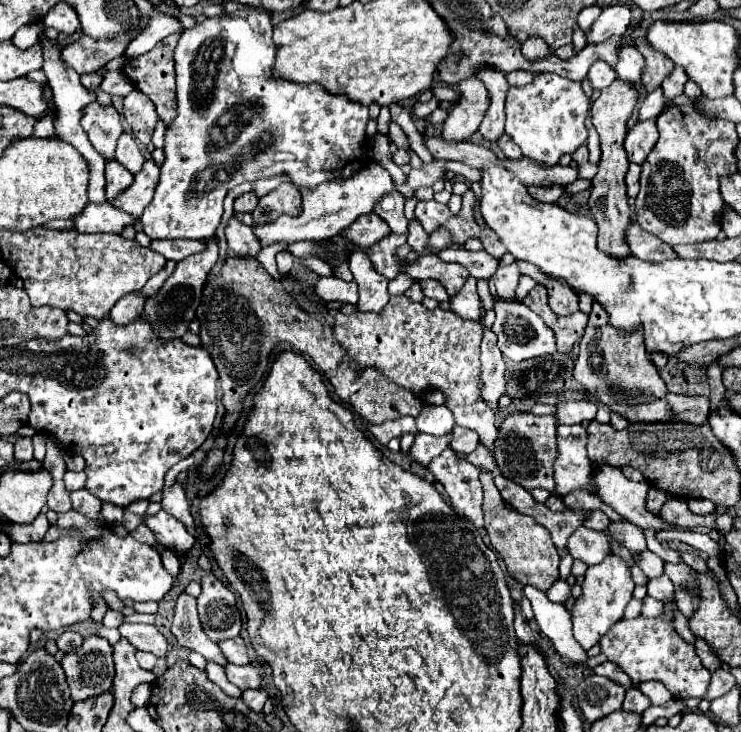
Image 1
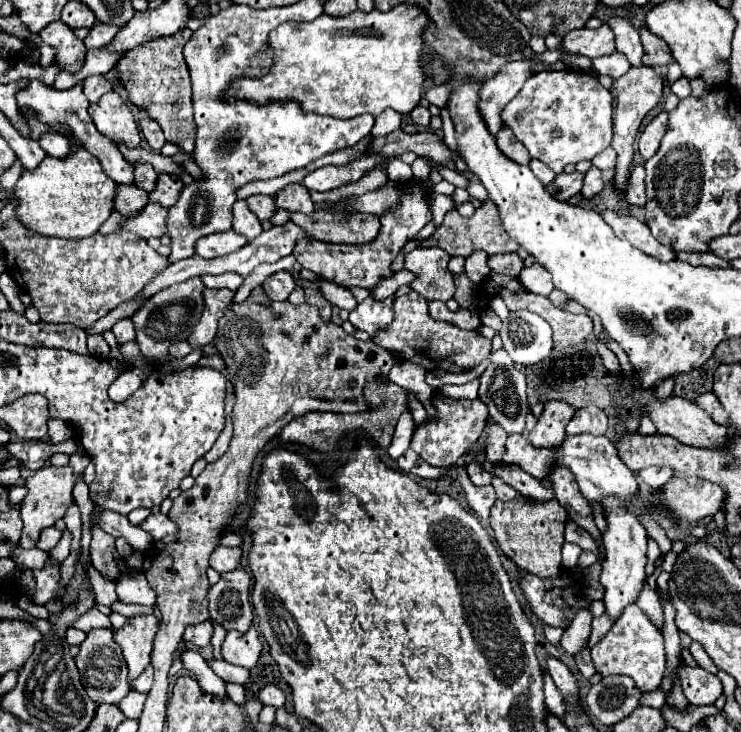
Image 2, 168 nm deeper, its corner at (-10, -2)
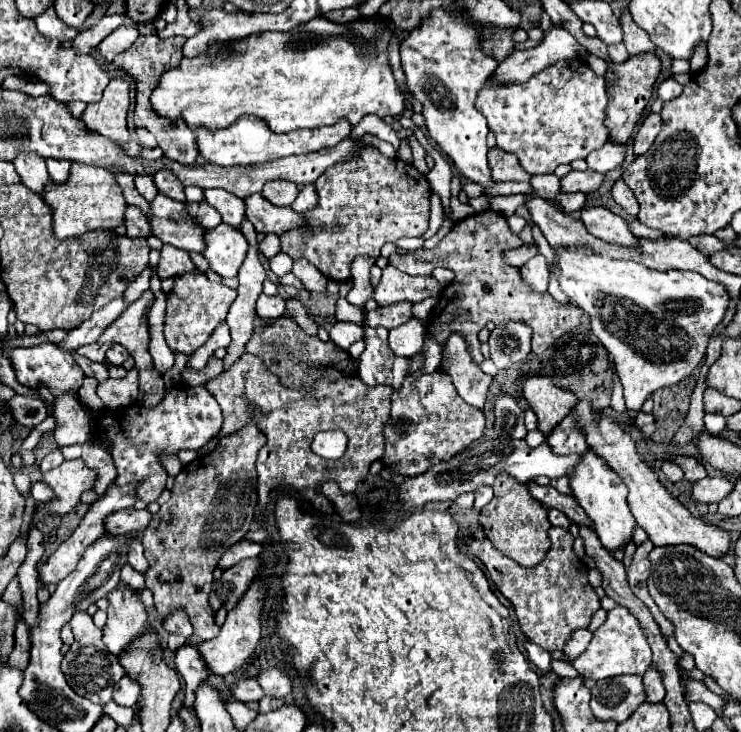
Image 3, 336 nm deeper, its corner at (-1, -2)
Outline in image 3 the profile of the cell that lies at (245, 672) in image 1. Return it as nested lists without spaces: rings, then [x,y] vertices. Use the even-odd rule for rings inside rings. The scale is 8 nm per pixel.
[[[191,645],[179,647],[179,651],[175,651],[175,669],[185,679],[184,704],[194,708],[195,687],[209,677],[209,671],[205,671],[205,663],[199,651]]]

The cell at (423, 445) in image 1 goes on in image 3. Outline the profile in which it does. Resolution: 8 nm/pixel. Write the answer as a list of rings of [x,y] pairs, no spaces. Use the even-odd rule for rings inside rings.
[[[411,373],[405,377],[399,389],[391,395],[391,411],[385,423],[385,453],[381,457],[383,467],[393,467],[397,475],[413,477],[433,467],[441,459],[451,459],[469,445],[473,445],[485,429],[483,411],[469,407],[453,387],[449,373]]]

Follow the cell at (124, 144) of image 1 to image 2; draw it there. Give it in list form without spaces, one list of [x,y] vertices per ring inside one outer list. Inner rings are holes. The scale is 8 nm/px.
[[[134,163],[134,183],[138,187],[142,187],[144,191],[152,191],[156,179],[158,173],[154,171],[154,167],[150,167],[150,163]]]

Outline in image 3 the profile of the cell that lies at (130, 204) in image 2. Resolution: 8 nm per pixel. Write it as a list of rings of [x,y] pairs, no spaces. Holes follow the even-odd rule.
[[[129,207],[129,211],[125,211],[125,227],[127,227],[127,237],[149,237],[151,235],[149,219],[141,215],[137,207]]]

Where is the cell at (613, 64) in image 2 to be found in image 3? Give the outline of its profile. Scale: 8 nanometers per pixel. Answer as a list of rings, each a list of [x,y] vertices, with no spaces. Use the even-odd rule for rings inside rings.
[[[615,43],[615,45],[609,45],[609,57],[615,63],[625,63],[629,59],[629,53],[623,43]]]

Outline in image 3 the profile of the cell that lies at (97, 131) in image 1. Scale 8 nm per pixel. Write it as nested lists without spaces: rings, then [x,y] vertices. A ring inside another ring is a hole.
[[[117,75],[107,85],[103,99],[93,105],[87,105],[83,123],[99,135],[105,135],[113,141],[125,141],[129,139],[127,111],[129,111],[129,81]]]

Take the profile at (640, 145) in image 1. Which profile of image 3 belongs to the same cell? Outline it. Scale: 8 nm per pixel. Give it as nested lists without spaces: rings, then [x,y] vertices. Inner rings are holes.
[[[651,113],[639,127],[637,135],[635,135],[635,141],[633,141],[633,151],[635,155],[643,155],[655,141],[655,137],[659,135],[661,131],[661,117]]]

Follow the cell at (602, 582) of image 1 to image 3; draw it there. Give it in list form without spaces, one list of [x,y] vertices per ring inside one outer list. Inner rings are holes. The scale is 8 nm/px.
[[[585,451],[579,463],[567,473],[567,477],[569,477],[569,487],[573,497],[589,515],[589,519],[595,523],[595,531],[601,545],[607,551],[615,551],[627,545],[627,541],[633,537],[633,529],[637,523],[633,521],[633,515],[627,507],[627,487],[619,479],[619,475],[601,457],[597,457],[597,453]]]

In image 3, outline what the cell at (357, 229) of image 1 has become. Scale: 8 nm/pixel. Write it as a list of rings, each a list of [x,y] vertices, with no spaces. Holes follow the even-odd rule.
[[[251,195],[249,199],[245,199],[245,207],[245,213],[257,233],[283,235],[285,231],[305,225],[299,213],[289,207],[277,207],[269,203],[263,195]]]

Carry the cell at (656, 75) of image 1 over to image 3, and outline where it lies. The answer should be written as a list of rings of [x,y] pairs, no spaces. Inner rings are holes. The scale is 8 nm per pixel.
[[[627,9],[621,11],[619,21],[621,21],[621,29],[623,29],[623,43],[625,43],[627,51],[629,51],[629,55],[639,55],[639,53],[647,53],[647,51],[653,53],[655,51],[653,43],[649,43],[649,35],[645,35],[645,31],[641,31],[633,23]]]

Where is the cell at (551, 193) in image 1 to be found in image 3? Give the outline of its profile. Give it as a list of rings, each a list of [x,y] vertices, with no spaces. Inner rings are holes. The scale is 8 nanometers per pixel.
[[[571,171],[567,177],[561,179],[561,191],[563,193],[593,193],[601,187],[603,183],[603,173],[597,171]]]

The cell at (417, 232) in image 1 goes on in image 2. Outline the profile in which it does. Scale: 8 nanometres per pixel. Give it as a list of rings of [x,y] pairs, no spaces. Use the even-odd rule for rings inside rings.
[[[416,247],[406,255],[406,269],[416,273],[418,279],[410,283],[424,299],[448,301],[454,297],[452,273],[446,269],[450,255],[440,247]]]

